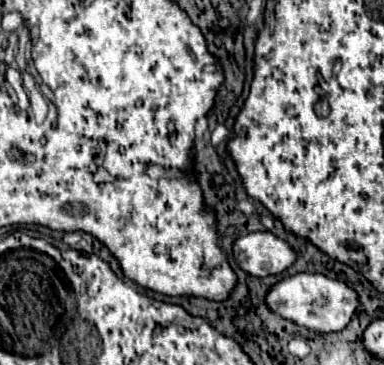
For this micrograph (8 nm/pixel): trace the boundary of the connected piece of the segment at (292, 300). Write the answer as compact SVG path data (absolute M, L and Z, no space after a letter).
M297 273L293 277L279 281L269 291L267 305L271 307L271 311L281 315L283 319L295 321L301 327L321 331L321 333L331 333L331 331L341 331L349 325L351 317L359 307L359 297L343 281L329 279L321 273Z

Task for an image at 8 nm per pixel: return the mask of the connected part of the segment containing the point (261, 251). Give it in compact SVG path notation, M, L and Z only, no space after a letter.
M271 231L239 237L233 245L233 255L237 265L255 277L279 275L297 261L295 249Z

